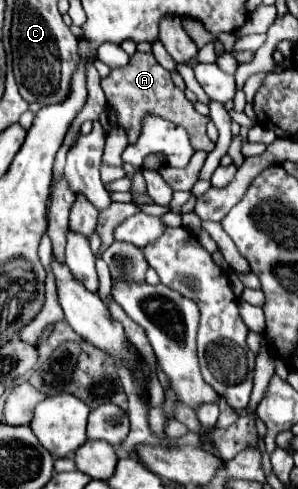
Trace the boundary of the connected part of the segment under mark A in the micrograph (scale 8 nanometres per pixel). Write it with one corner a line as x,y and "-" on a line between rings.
136,53
134,57
130,57
130,63
122,69
112,69
112,73
102,79
102,89
106,93
106,101
108,101
108,107
110,111
114,111
114,117
116,117
116,123
126,131
129,143
131,139
140,135
140,117
144,111
156,111
160,117
176,123
176,125
182,125
188,135
190,135
190,143
198,149
204,149
204,151
212,151
214,149
214,143
208,139
206,135
206,123
210,121
208,117
200,115
194,105
186,99
184,91
180,91
172,77
170,77
170,71
166,71
156,59
152,53

